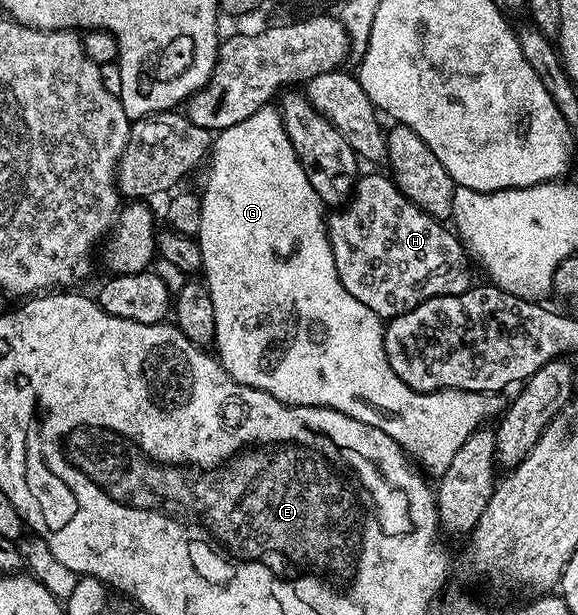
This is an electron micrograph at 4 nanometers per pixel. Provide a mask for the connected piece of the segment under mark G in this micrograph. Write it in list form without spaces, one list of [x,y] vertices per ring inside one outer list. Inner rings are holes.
[[[267,106],[256,110],[252,118],[244,118],[244,122],[236,122],[236,126],[228,126],[221,129],[212,140],[212,159],[210,164],[210,177],[206,180],[206,192],[202,196],[202,213],[200,214],[200,230],[196,237],[202,255],[202,272],[208,290],[212,294],[212,310],[216,318],[216,334],[213,347],[216,349],[218,361],[224,366],[224,370],[230,372],[230,376],[237,384],[252,386],[264,390],[285,404],[292,406],[312,406],[313,408],[331,408],[345,416],[356,418],[368,426],[376,426],[376,430],[384,430],[388,438],[392,438],[402,447],[407,457],[419,460],[424,467],[430,468],[431,477],[437,478],[444,474],[448,462],[464,442],[476,431],[487,423],[489,416],[497,417],[503,411],[504,400],[498,394],[485,392],[465,392],[462,389],[444,389],[442,391],[420,393],[410,389],[400,378],[396,376],[385,356],[384,320],[377,316],[364,302],[356,302],[348,290],[340,282],[336,274],[336,266],[332,258],[332,246],[326,236],[327,217],[322,216],[324,205],[322,199],[312,190],[308,182],[308,174],[304,174],[304,166],[300,166],[300,158],[296,158],[296,150],[292,150],[292,142],[284,130],[282,114],[277,107]]]

